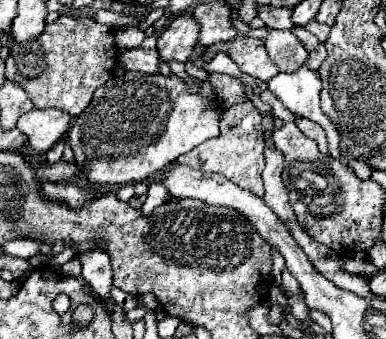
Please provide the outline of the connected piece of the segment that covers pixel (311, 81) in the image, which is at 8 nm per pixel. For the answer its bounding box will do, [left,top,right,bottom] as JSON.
[268,66,340,158]

